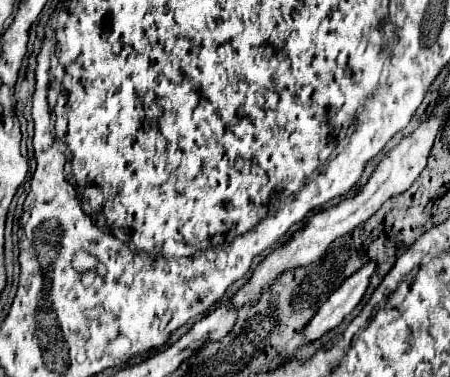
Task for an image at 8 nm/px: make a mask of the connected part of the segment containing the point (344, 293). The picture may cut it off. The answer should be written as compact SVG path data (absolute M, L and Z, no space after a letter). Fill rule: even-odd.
M369 261L365 267L353 273L347 281L343 281L343 285L321 305L321 309L315 313L311 323L303 329L305 341L319 339L323 333L337 327L359 305L369 285L369 279L375 273L375 267L377 263Z

